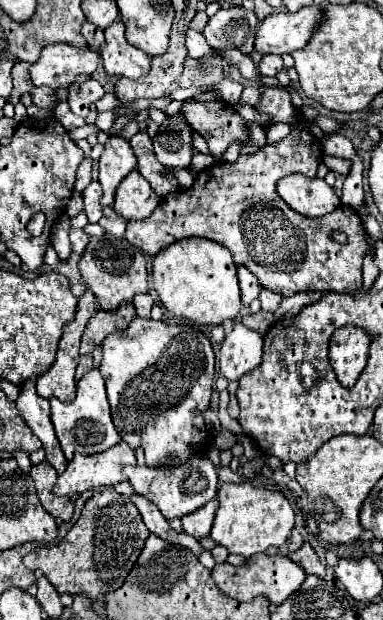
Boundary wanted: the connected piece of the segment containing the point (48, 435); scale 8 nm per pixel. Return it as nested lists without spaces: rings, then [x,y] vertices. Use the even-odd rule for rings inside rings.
[[[28,381],[28,383],[22,385],[22,393],[16,399],[16,405],[18,405],[20,413],[24,415],[32,433],[42,441],[42,449],[46,451],[46,463],[52,465],[58,473],[62,473],[66,469],[68,461],[64,459],[64,453],[60,451],[60,443],[54,435],[48,399],[40,399],[36,395],[34,383]]]

